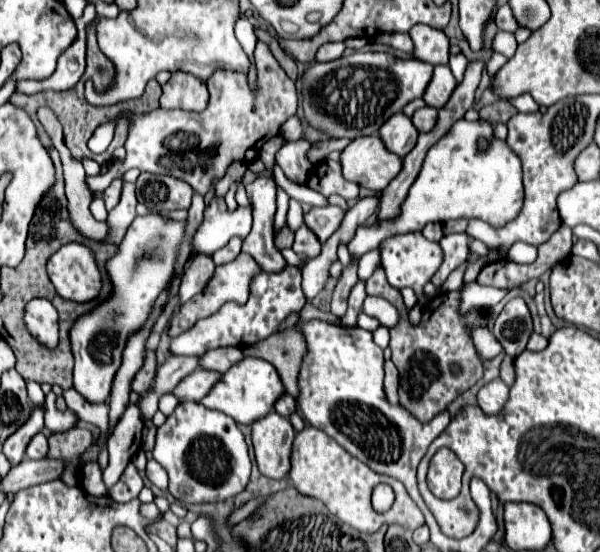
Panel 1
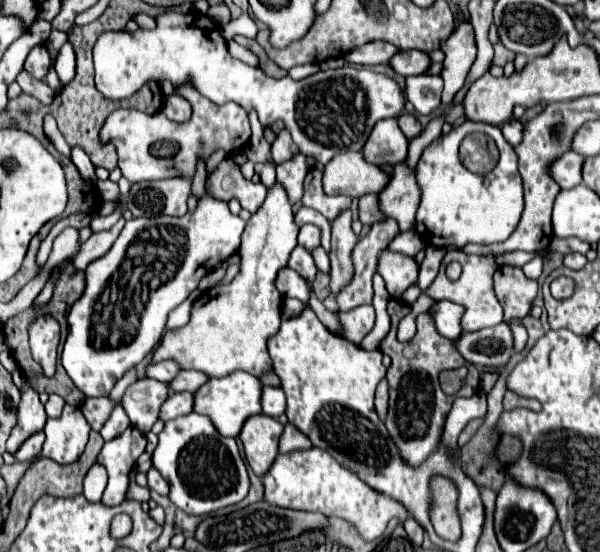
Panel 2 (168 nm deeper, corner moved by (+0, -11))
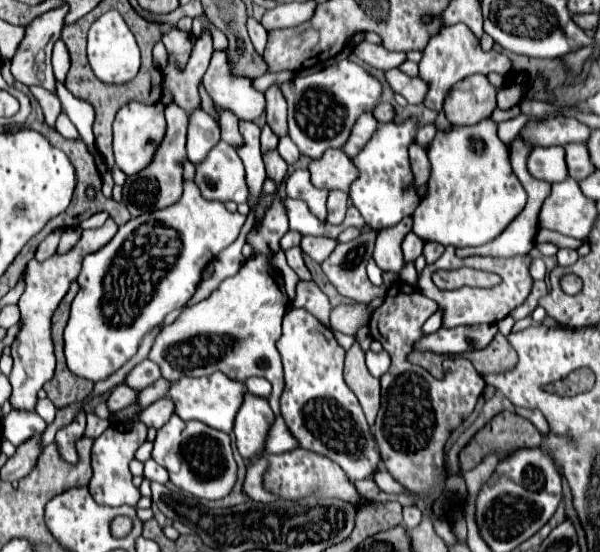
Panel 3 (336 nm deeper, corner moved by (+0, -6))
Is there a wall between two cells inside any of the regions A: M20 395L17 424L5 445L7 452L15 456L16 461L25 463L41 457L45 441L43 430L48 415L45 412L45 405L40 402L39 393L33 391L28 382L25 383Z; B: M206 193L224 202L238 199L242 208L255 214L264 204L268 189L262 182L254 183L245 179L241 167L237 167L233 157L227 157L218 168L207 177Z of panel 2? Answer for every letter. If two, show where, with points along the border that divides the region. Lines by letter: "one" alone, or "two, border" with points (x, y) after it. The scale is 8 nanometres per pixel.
A: two, border (42, 432), (36, 431), (15, 452), (15, 455)
B: one

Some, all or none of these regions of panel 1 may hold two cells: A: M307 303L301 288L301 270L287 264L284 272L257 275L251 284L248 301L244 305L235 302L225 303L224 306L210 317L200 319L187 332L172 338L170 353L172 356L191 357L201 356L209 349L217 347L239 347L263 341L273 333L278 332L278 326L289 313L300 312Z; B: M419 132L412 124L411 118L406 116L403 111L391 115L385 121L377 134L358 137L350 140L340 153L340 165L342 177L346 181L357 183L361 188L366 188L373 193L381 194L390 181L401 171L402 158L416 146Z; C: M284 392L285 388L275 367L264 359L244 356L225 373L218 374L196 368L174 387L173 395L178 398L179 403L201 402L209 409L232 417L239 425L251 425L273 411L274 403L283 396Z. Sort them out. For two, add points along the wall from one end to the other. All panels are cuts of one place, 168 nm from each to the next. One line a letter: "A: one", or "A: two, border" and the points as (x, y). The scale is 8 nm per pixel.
A: one
B: two, border (378, 133), (383, 145), (401, 158)
C: two, border (221, 374), (210, 388), (201, 401)

